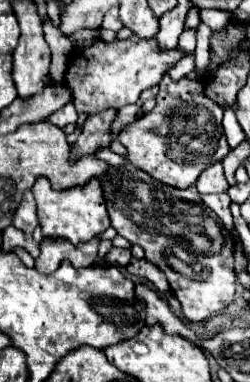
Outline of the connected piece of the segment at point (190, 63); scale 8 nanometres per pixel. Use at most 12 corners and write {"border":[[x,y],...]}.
{"border":[[184,55],[172,69],[174,79],[194,71],[194,55]]}

